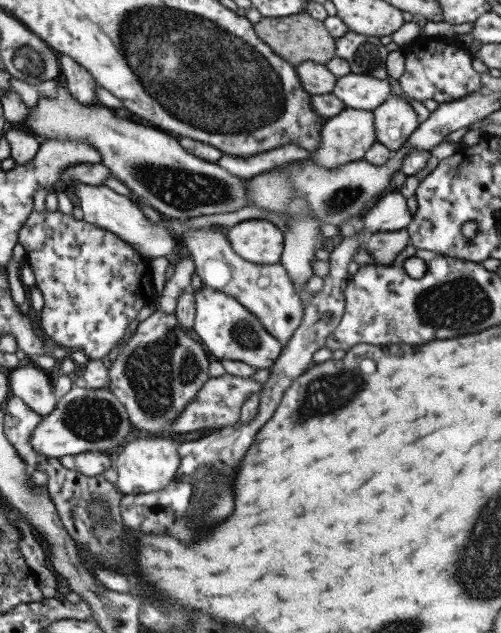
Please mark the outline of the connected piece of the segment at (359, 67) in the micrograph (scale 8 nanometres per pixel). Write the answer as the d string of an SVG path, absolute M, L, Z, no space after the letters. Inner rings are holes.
M351 30L348 31L347 35L338 37L336 40L336 55L349 62L351 72L357 75L372 75L377 79L389 77L387 69L385 69L385 61L387 61L390 48L390 46L381 44L379 38L359 35Z

